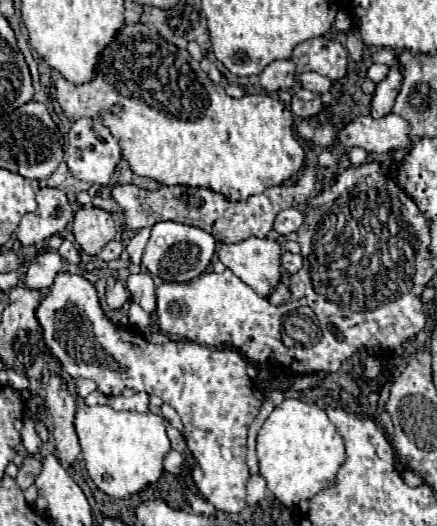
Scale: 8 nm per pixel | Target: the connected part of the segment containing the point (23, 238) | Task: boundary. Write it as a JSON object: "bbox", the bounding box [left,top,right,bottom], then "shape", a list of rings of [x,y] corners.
{"bbox":[16,187,74,245],"shape":[[[44,187],[36,193],[38,209],[22,217],[16,237],[20,245],[42,245],[52,235],[58,235],[66,229],[70,219],[74,217],[72,207],[66,195],[60,189]]]}

